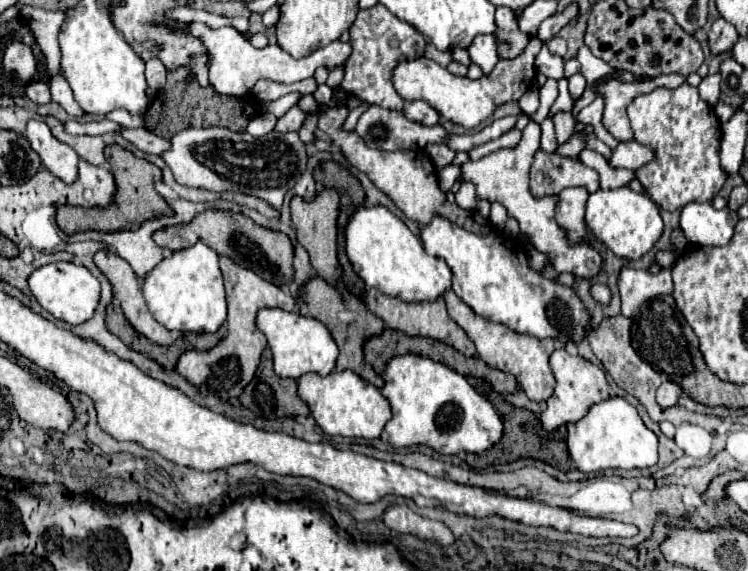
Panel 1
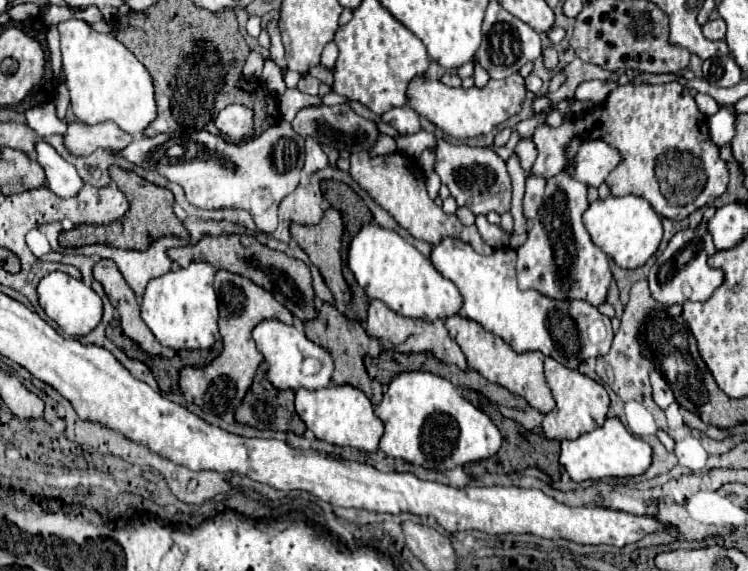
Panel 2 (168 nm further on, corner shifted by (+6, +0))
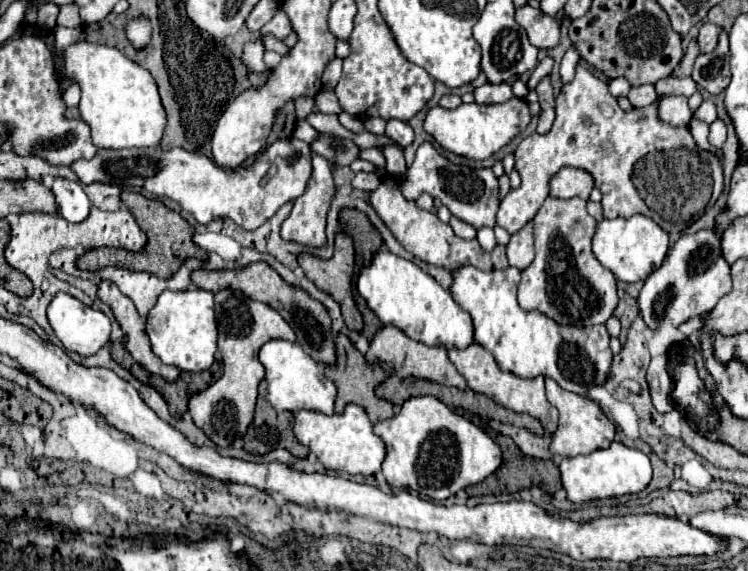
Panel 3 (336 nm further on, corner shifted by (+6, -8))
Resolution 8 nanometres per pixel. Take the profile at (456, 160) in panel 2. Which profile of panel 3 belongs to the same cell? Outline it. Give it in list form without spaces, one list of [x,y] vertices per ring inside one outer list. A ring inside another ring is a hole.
[[[423,142],[417,148],[415,160],[401,182],[401,192],[407,200],[417,200],[419,194],[427,192],[433,198],[439,198],[443,202],[443,206],[447,206],[451,210],[453,216],[457,216],[463,222],[469,222],[475,228],[481,228],[481,226],[493,228],[495,226],[495,214],[499,208],[497,188],[499,188],[499,182],[489,168],[471,170],[471,168],[455,166],[447,158],[443,158],[429,142]]]

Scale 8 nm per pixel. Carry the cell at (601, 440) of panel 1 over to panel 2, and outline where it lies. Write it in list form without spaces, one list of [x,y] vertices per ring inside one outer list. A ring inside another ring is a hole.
[[[609,416],[605,418],[603,426],[581,434],[577,440],[563,440],[559,462],[575,482],[611,476],[637,476],[651,466],[651,446],[645,440],[633,436],[617,416]]]

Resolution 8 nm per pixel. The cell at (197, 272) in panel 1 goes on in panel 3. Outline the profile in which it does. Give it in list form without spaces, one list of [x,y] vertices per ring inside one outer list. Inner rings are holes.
[[[165,290],[147,316],[147,334],[155,356],[181,372],[203,372],[211,368],[217,352],[217,322],[213,294],[207,290]]]

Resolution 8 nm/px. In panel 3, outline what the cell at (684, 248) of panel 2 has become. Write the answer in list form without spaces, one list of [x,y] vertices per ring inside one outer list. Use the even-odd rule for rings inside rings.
[[[699,230],[693,236],[681,236],[669,250],[663,266],[645,280],[637,296],[641,318],[651,330],[657,330],[663,324],[681,326],[689,318],[713,310],[717,300],[725,296],[731,288],[729,270],[731,266],[725,262],[719,238],[713,230]]]

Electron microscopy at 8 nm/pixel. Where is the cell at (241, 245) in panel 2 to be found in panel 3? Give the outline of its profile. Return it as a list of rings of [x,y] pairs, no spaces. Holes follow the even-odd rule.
[[[255,262],[255,264],[249,264],[249,266],[239,268],[239,270],[219,270],[219,272],[197,270],[197,272],[193,272],[191,278],[193,278],[193,284],[197,284],[199,288],[209,290],[213,294],[223,290],[223,288],[231,288],[231,290],[243,292],[251,300],[259,300],[259,302],[271,306],[295,330],[297,344],[315,362],[319,362],[323,366],[335,366],[335,360],[337,360],[337,356],[335,356],[335,334],[331,330],[331,318],[329,318],[325,306],[321,302],[313,300],[307,292],[301,292],[299,288],[293,288],[291,284],[287,284],[273,268],[269,268],[269,264]]]

